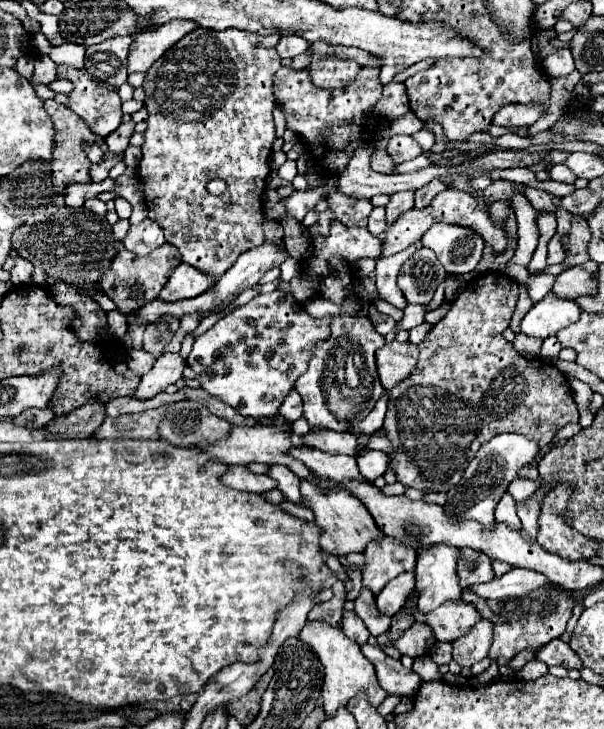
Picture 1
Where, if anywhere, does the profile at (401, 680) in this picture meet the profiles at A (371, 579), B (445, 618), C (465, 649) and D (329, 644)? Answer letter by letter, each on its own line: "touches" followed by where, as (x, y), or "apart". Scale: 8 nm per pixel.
A: apart
B: apart
C: apart
D: touches (374, 669)

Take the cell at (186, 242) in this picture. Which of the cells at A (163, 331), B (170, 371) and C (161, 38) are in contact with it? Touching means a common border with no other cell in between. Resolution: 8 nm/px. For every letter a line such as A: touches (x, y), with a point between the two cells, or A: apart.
A: apart
B: apart
C: touches (170, 47)

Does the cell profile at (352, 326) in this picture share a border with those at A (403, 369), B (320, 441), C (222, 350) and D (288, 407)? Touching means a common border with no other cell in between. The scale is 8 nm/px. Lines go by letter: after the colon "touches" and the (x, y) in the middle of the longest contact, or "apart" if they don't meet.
A: touches (376, 367)
B: touches (334, 429)
C: touches (312, 352)
D: touches (301, 399)

